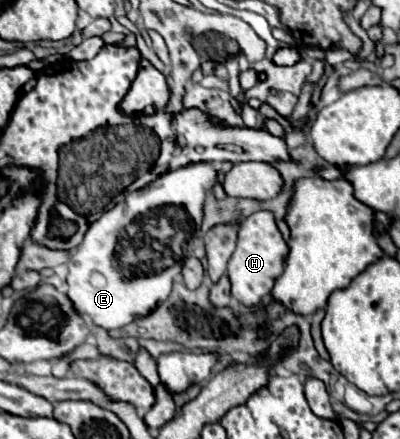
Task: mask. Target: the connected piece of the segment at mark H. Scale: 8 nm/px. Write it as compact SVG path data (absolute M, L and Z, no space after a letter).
M258 210L256 214L250 214L238 230L236 250L228 262L232 298L236 298L244 306L256 306L264 296L268 296L272 292L276 278L284 270L286 258L288 258L288 244L282 238L282 234L276 226L276 218L272 218L272 212Z

